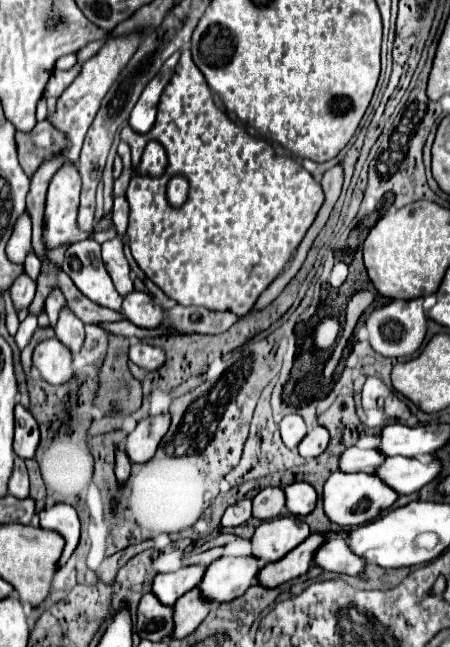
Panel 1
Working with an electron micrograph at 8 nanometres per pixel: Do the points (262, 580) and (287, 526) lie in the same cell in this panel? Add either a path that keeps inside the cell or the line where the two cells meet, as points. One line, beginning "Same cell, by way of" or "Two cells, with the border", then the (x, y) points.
Two cells, with the border (264, 565), (282, 560), (293, 548), (302, 544), (303, 540), (306, 540), (312, 533)

